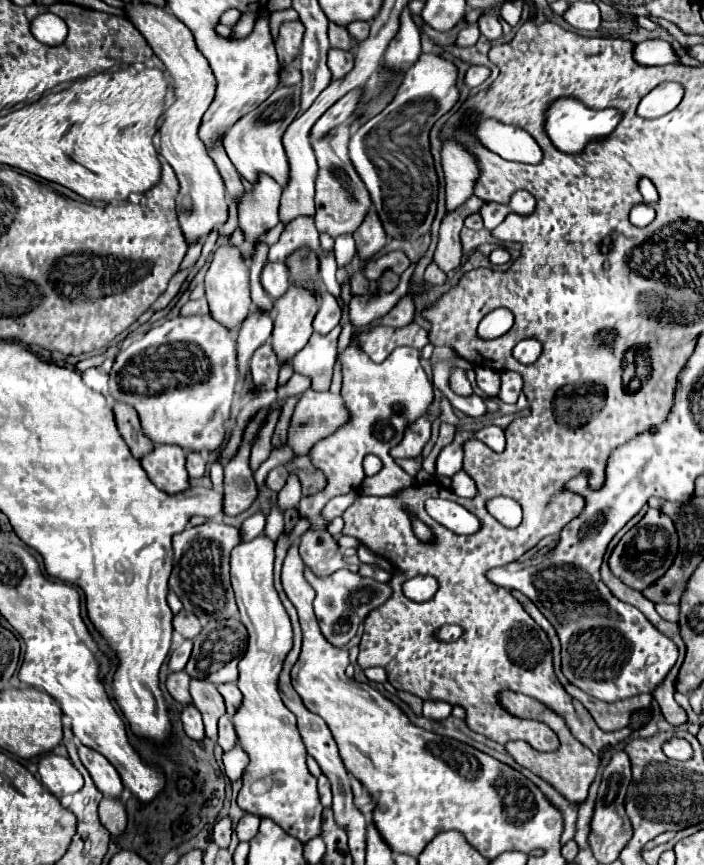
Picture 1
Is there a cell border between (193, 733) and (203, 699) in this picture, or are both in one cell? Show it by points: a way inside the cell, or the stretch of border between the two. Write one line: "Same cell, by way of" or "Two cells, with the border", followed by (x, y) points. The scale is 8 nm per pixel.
Two cells, with the border (191, 704), (194, 704), (194, 707), (196, 707), (196, 709), (198, 709), (198, 711), (200, 711), (201, 713), (205, 729), (205, 737)

